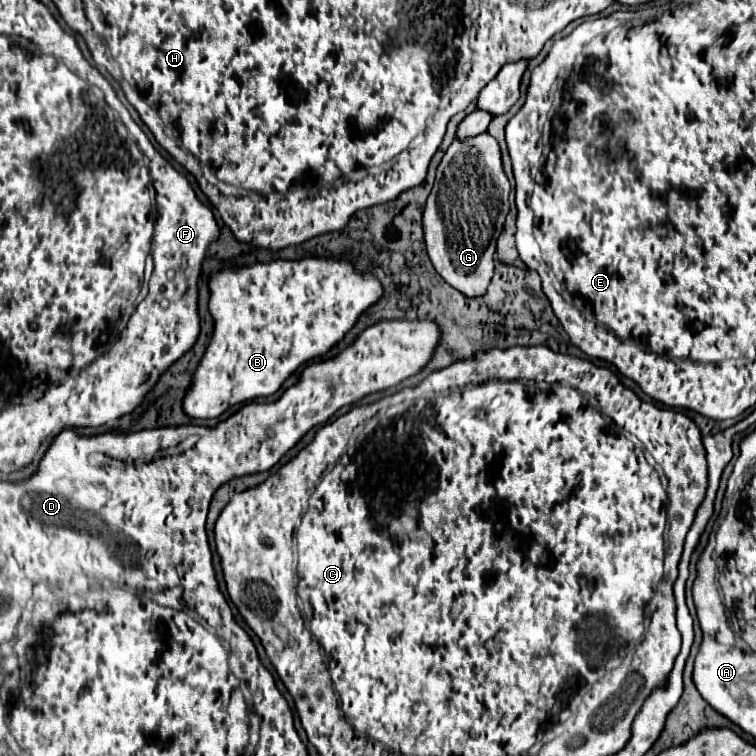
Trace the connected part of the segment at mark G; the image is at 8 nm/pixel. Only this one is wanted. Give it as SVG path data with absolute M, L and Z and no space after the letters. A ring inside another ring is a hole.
M488 132L450 144L438 166L422 224L426 252L436 272L466 296L480 296L490 284L496 240L510 208L508 194L510 182L502 170L500 146Z

